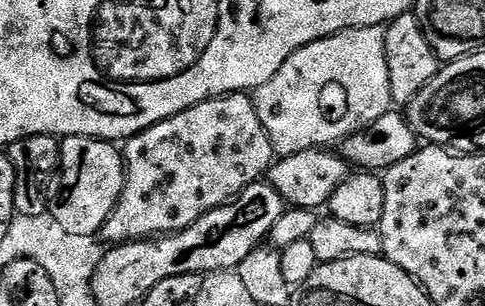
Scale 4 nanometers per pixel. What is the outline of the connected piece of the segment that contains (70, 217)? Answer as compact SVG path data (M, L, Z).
M83 136L62 137L60 144L61 160L48 195L48 212L59 220L65 232L89 237L100 235L125 187L122 151L118 147L116 150L112 141Z

